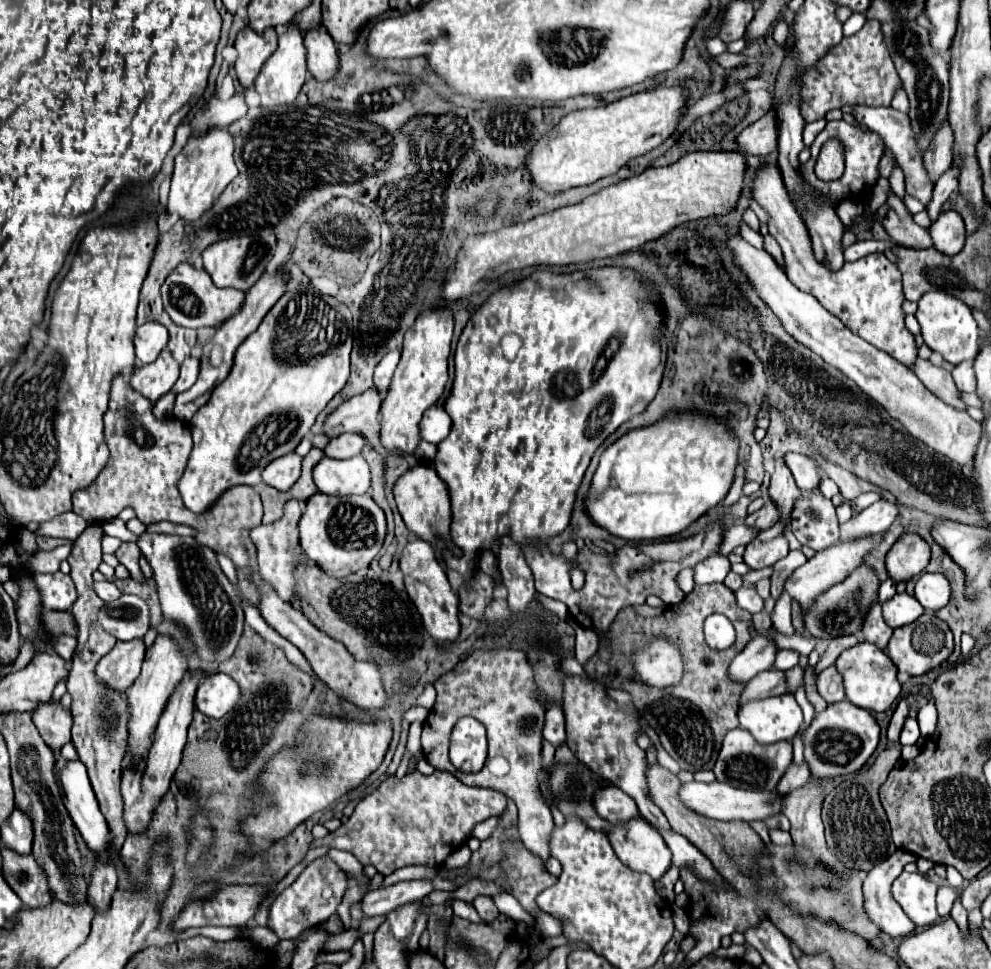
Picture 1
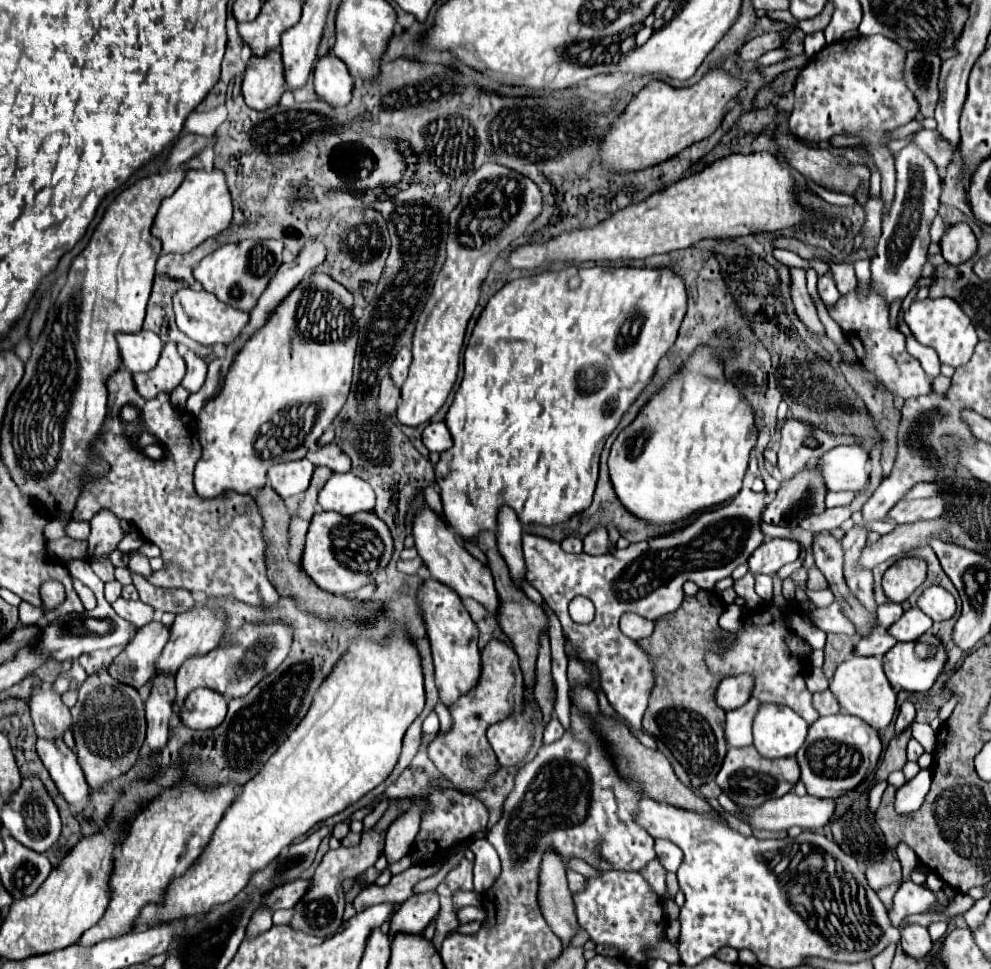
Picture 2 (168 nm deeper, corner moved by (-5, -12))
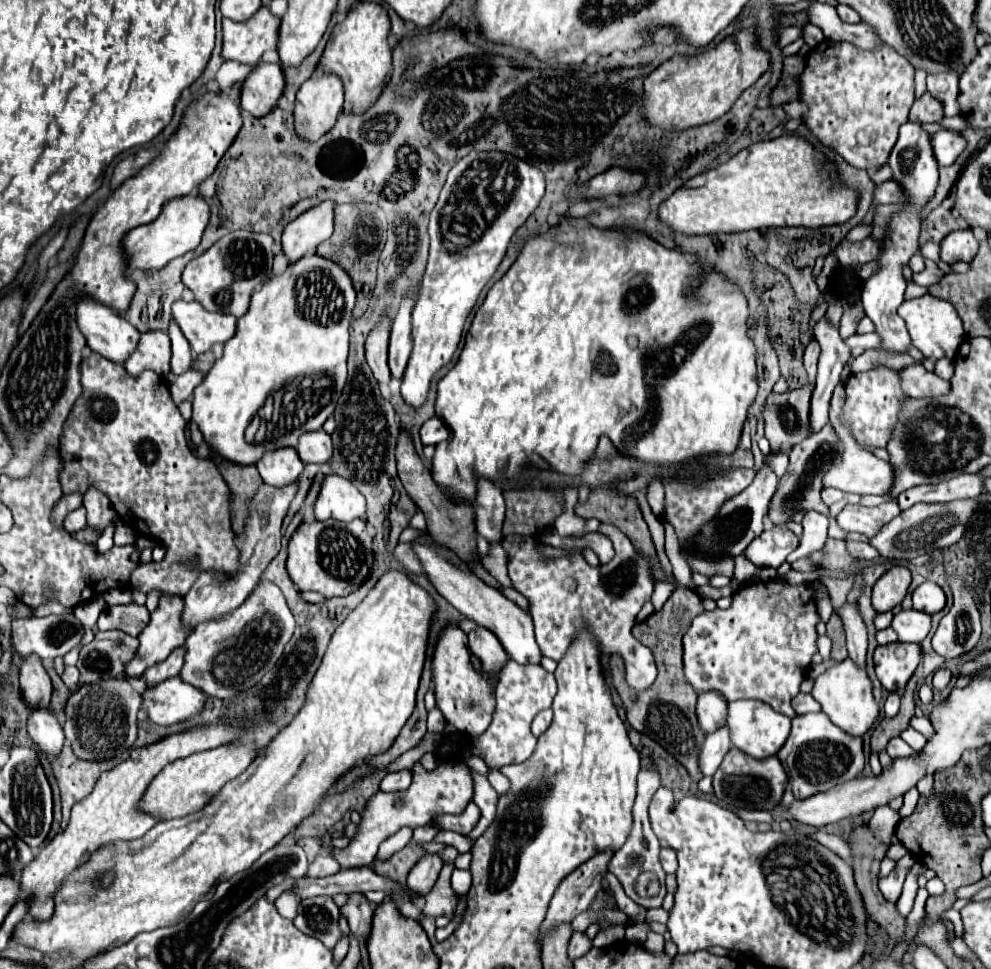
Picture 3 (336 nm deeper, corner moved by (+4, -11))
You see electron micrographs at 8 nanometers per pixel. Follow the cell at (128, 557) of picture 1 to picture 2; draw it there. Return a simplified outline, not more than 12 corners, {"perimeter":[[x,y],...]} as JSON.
{"perimeter":[[131,572],[141,600],[157,612],[191,610],[189,590],[159,588]]}

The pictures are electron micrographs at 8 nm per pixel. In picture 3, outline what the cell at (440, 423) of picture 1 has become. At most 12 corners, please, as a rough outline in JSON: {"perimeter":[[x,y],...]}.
{"perimeter":[[438,417],[420,429],[424,445],[438,445],[450,435],[448,425]]}

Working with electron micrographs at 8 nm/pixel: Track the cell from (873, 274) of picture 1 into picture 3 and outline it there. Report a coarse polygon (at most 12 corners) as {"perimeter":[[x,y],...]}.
{"perimeter":[[922,365],[900,371],[908,397],[940,397],[950,381]]}

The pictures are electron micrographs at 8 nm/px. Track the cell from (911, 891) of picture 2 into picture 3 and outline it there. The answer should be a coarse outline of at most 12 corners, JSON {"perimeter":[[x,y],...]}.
{"perimeter":[[906,853],[890,875],[878,879],[882,895],[892,903],[902,893],[904,877],[912,867]]}

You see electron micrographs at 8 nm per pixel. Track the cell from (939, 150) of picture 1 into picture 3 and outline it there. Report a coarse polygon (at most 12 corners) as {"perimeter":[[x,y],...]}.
{"perimeter":[[958,75],[928,77],[928,91],[942,101],[946,117],[960,113]]}

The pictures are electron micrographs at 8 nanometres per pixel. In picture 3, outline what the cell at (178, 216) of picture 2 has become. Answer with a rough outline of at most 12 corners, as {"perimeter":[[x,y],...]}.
{"perimeter":[[202,197],[172,199],[134,227],[126,267],[158,271],[198,247],[210,211]]}

